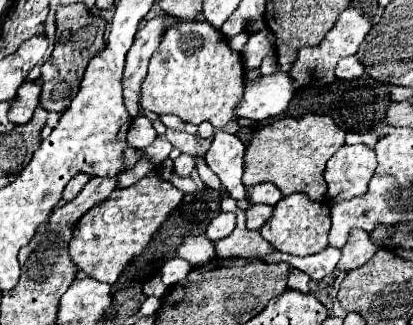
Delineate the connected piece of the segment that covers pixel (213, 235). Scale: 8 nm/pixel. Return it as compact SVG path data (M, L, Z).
M221 212L217 218L211 220L211 226L207 226L207 232L205 236L209 240L221 240L225 236L229 236L235 228L235 214L227 214L227 212Z

